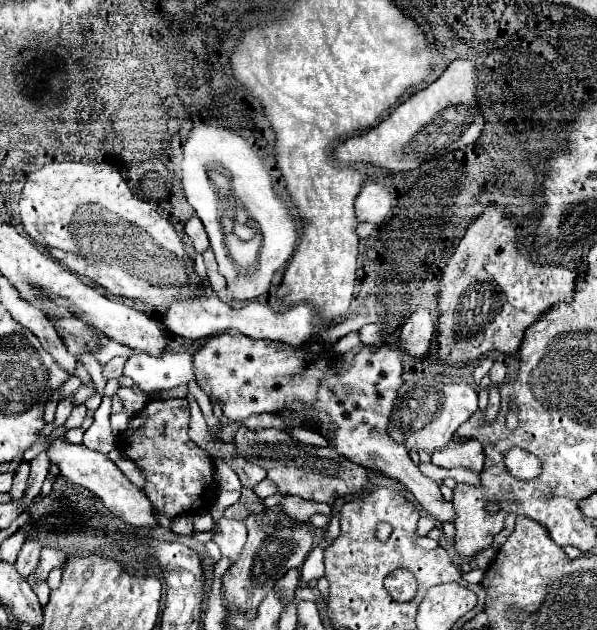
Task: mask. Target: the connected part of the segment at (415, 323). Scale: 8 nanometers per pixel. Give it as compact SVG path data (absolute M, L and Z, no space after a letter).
M418 309L409 317L409 321L403 325L399 347L407 351L411 357L423 357L429 349L429 343L436 331L436 314L429 310Z

